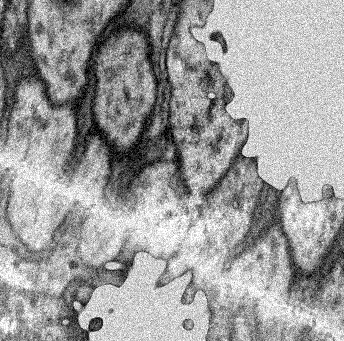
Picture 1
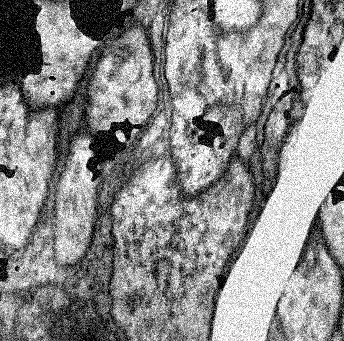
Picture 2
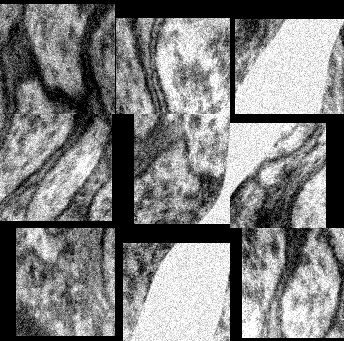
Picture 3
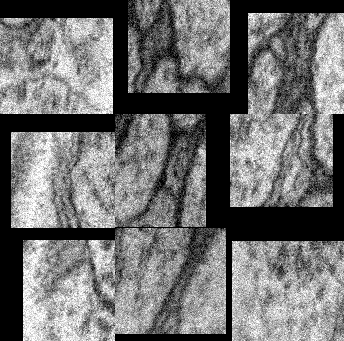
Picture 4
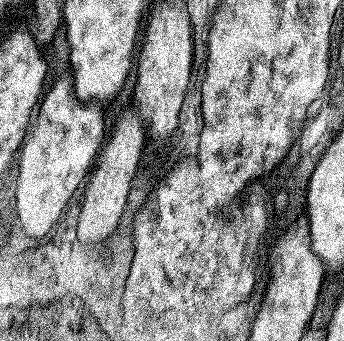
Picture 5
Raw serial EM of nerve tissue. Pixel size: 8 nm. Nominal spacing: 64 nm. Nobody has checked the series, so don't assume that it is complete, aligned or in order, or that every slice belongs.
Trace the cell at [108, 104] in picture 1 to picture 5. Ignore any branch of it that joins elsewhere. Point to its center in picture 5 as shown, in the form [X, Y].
[165, 63]

